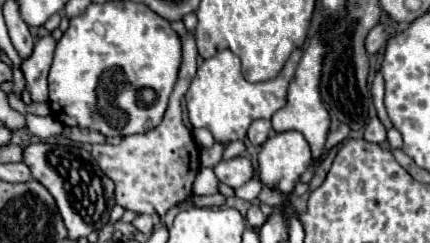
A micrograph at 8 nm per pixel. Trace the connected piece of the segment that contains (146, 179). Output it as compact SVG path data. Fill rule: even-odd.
M187 34L183 40L183 62L175 90L169 98L169 108L163 122L145 132L123 138L119 144L95 144L91 154L97 160L99 168L115 184L115 204L131 210L135 214L157 214L165 216L175 204L191 198L193 180L199 172L199 146L195 144L193 134L183 124L181 98L187 92L193 76L197 72L197 48L195 38Z

